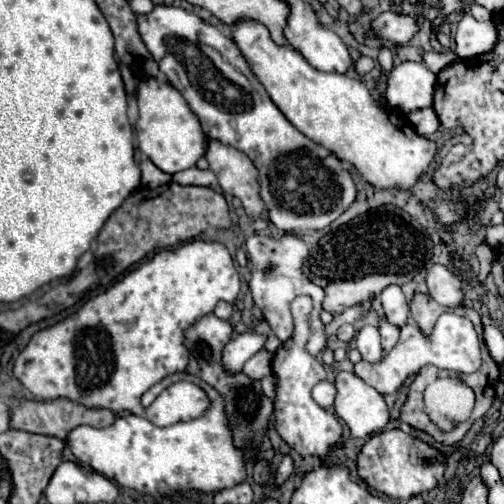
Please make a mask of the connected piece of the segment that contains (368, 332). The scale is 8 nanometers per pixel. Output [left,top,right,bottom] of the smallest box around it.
[355,326,383,362]

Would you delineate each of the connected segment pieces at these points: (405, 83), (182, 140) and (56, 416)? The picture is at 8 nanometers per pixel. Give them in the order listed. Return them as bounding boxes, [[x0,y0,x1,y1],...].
[[387,62,437,114],[137,80,207,174],[11,400,115,440]]

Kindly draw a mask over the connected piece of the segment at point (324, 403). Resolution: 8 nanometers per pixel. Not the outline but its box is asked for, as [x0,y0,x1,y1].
[313,382,337,408]

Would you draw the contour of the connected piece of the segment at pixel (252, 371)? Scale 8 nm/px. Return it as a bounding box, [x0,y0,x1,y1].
[243,352,273,378]

